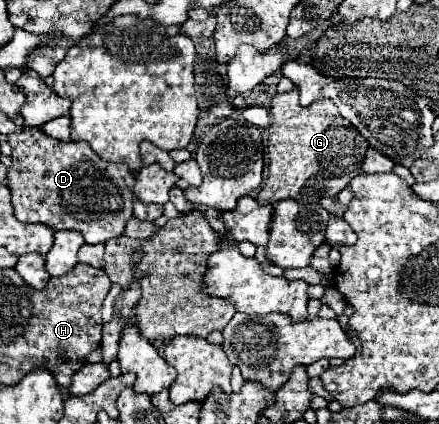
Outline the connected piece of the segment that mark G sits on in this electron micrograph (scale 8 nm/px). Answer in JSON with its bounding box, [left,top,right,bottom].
[257,90,367,206]

